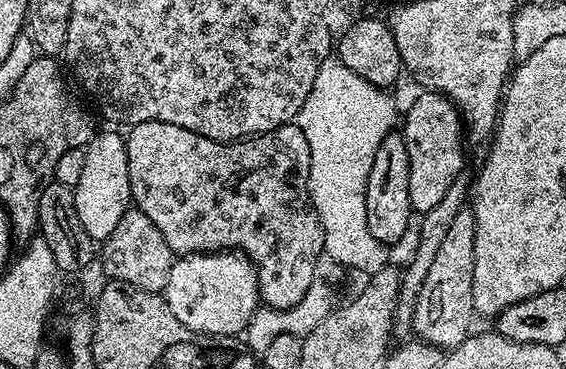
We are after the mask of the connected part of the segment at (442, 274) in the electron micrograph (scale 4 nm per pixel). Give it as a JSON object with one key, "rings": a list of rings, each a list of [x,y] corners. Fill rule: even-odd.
{"rings":[[[453,230],[441,242],[437,250],[437,258],[433,258],[433,266],[429,266],[427,279],[421,285],[423,297],[419,300],[419,305],[415,308],[415,332],[420,341],[433,344],[440,350],[450,350],[456,348],[463,340],[472,335],[471,323],[477,320],[475,307],[473,306],[473,270],[475,266],[475,233],[459,232]]]}

